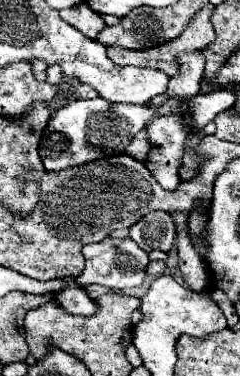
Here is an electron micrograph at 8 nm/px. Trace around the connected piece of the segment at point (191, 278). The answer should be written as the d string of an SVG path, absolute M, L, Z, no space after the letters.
M186 212L172 214L172 218L178 226L178 260L180 260L180 272L184 276L184 282L190 290L196 292L204 290L208 286L208 268L202 256L194 250L194 246L190 246L188 228L186 228L188 214Z

